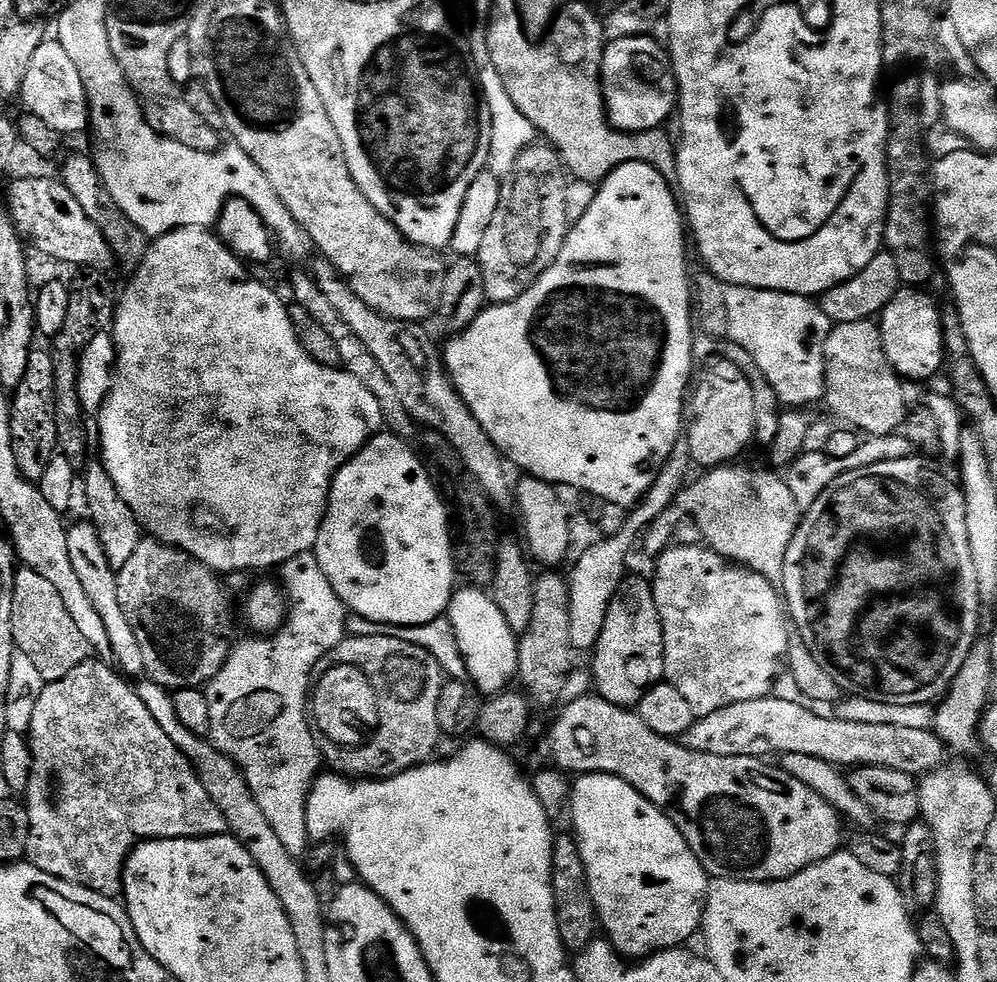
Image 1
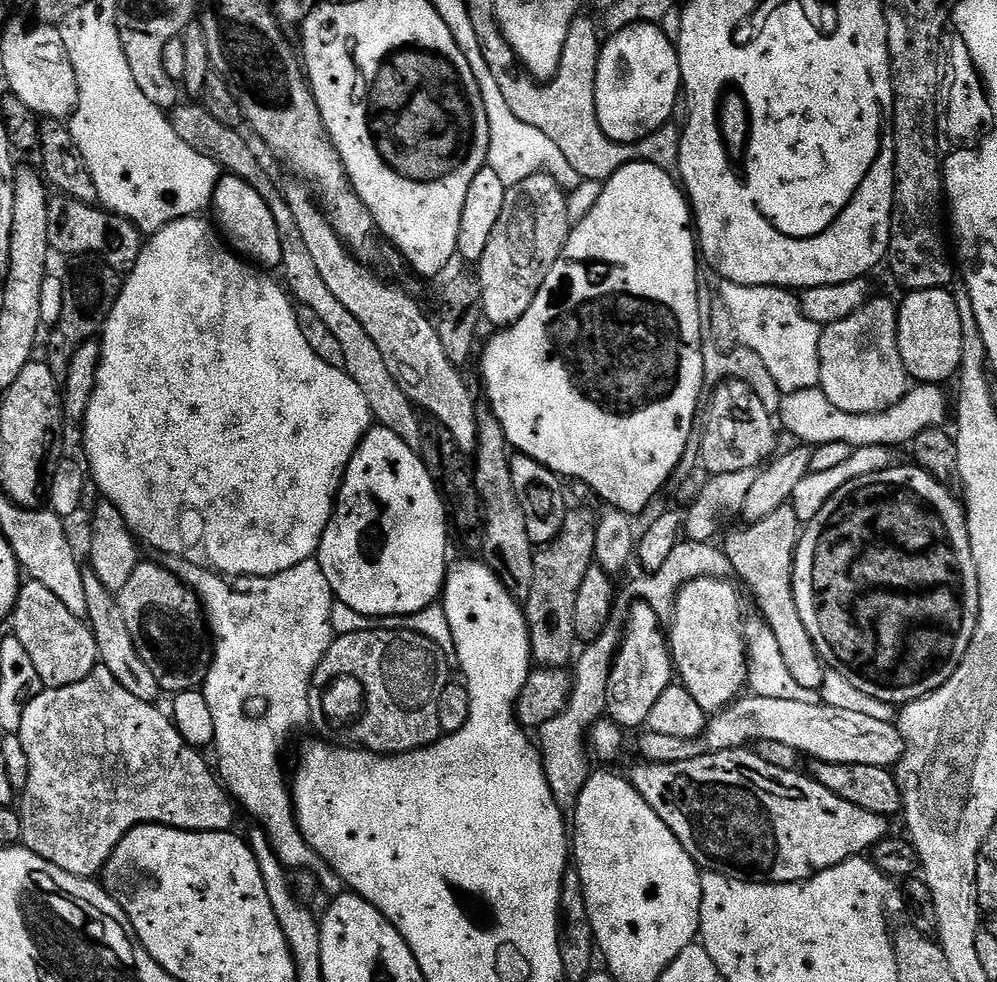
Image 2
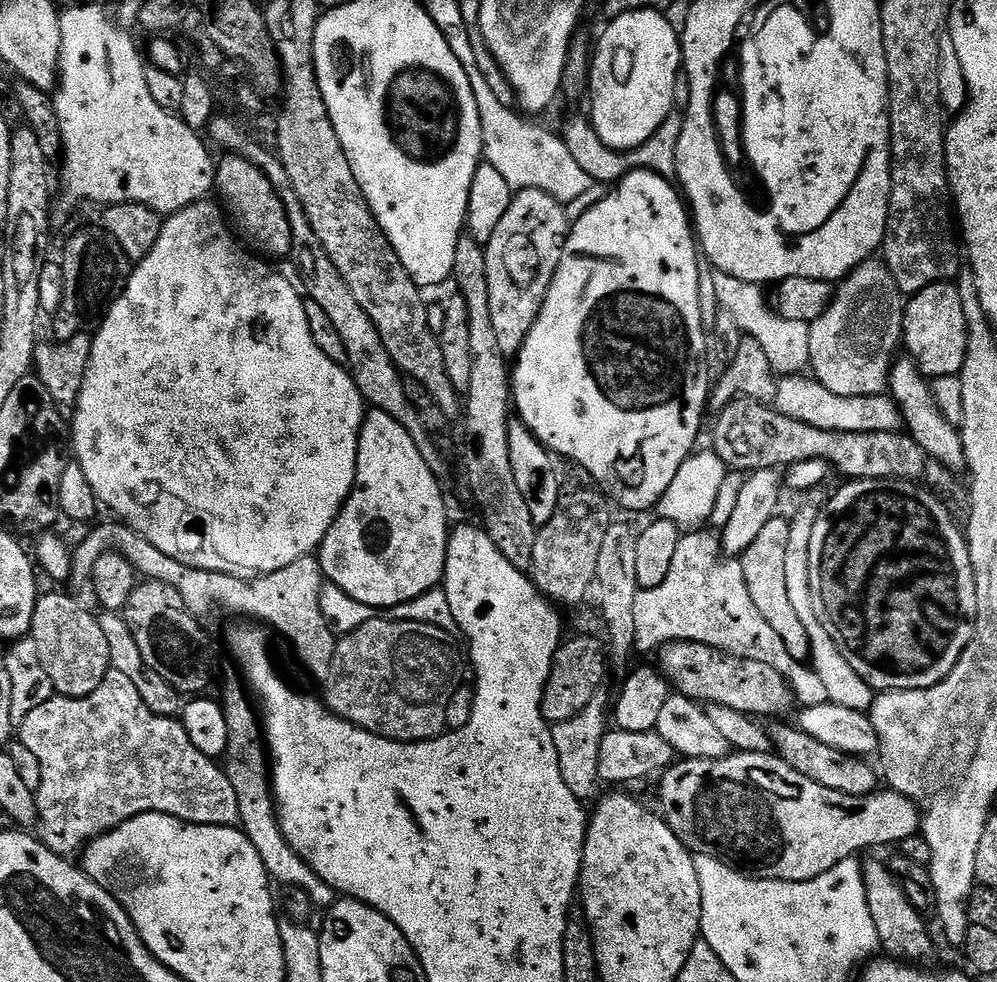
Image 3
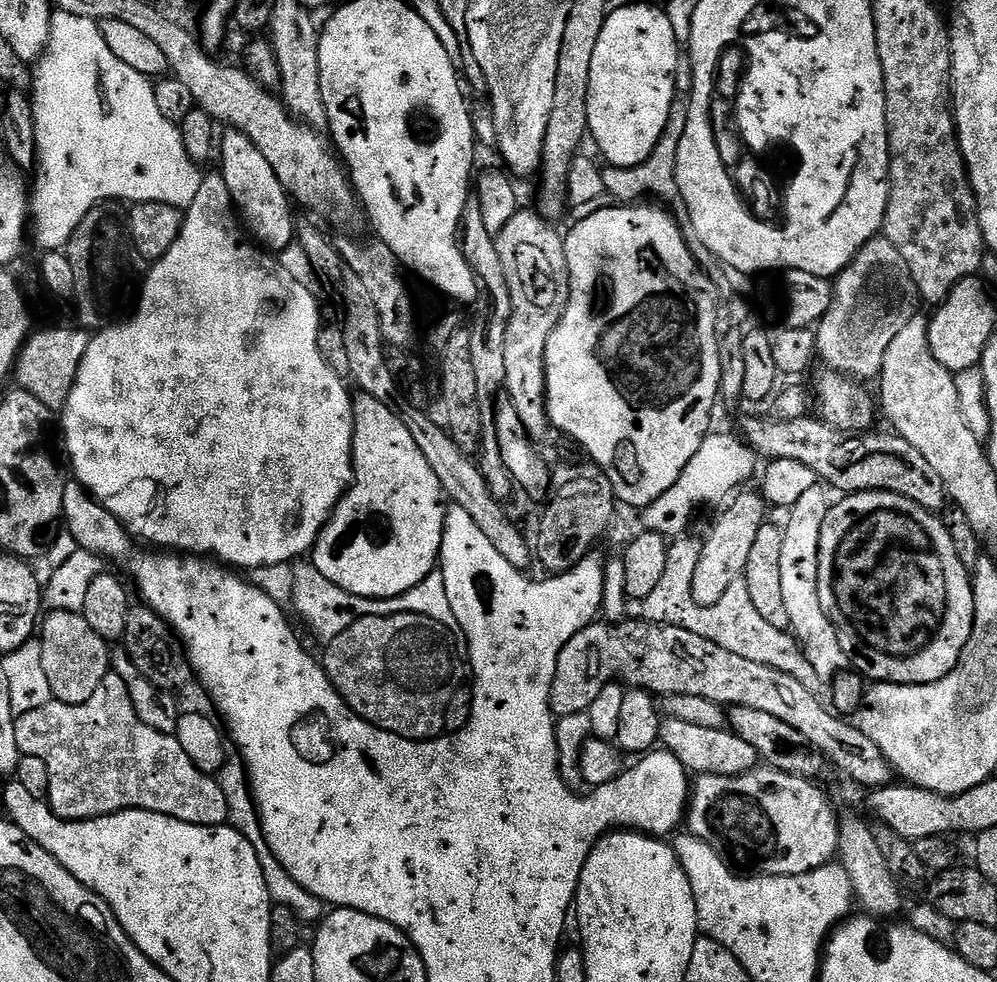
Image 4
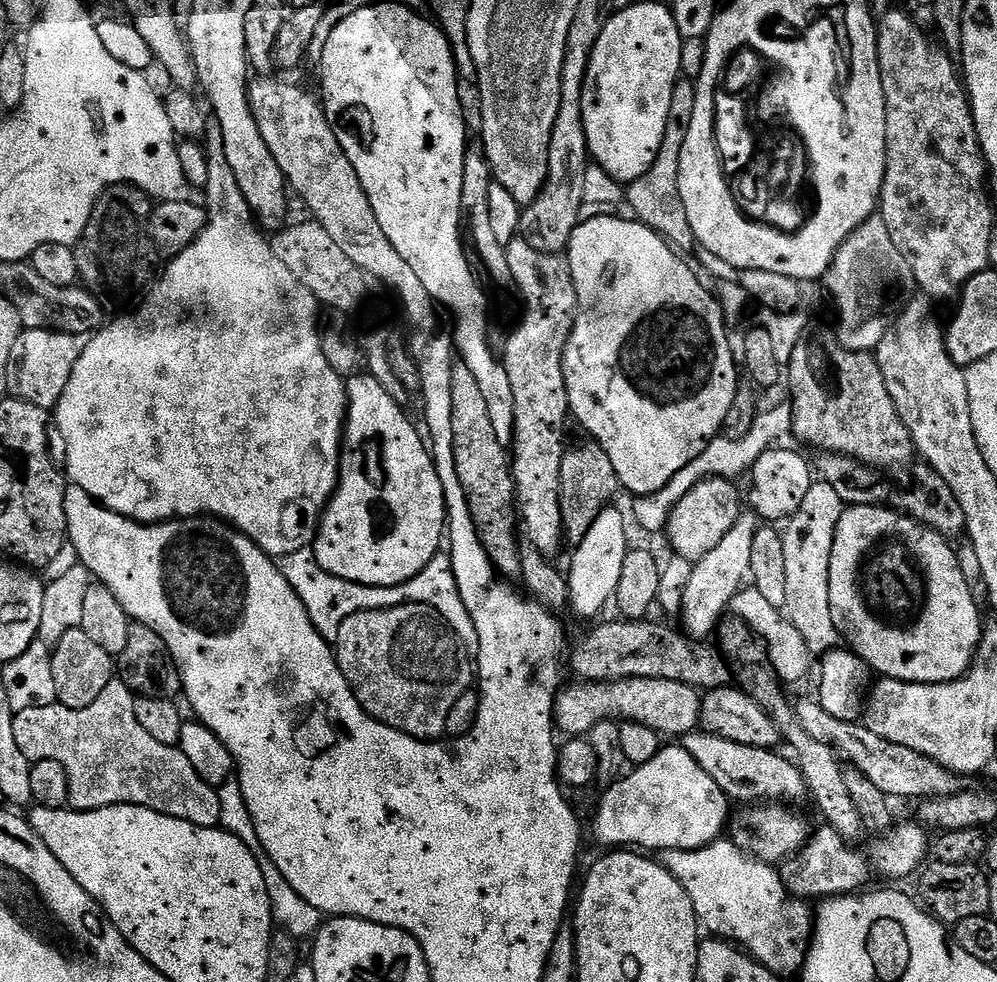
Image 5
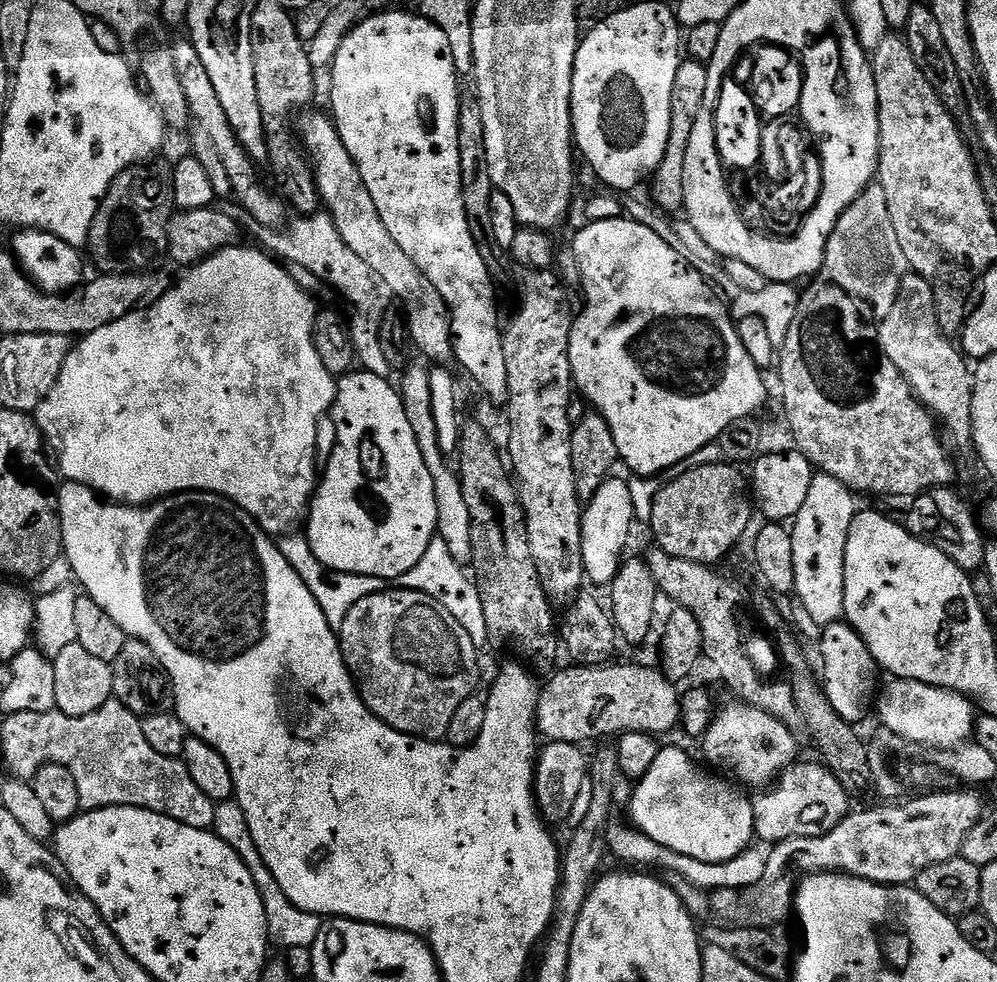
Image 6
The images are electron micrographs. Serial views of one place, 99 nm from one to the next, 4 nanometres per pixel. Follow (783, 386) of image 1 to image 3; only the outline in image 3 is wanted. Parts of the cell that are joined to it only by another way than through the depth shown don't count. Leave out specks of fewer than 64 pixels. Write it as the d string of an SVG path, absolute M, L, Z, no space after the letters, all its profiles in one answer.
M713 271L712 288L716 291L719 307L730 314L737 323L738 330L745 337L754 339L762 346L766 358L770 358L770 366L776 371L777 377L801 375L811 365L810 358L810 327L802 322L788 320L764 297L759 283L750 280L739 280L725 272Z

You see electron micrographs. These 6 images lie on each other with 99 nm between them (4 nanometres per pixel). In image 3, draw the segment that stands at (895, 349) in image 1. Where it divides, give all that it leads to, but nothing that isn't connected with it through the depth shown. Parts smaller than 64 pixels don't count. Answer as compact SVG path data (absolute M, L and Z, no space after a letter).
M928 282L915 293L916 296L907 301L904 310L903 347L908 347L907 355L920 367L920 372L926 378L946 376L959 377L962 366L966 362L968 345L968 312L964 309L964 296L952 285L952 282Z

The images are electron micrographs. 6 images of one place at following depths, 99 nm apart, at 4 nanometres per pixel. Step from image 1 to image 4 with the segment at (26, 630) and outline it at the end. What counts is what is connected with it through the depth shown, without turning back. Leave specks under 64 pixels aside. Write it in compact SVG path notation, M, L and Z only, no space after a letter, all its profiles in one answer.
M49 611L43 617L38 628L38 639L42 646L42 667L45 668L46 678L50 682L53 701L62 704L81 704L94 698L94 690L102 686L110 671L109 641L94 634L94 630L90 630L90 622L86 622L86 618L81 613L56 611Z

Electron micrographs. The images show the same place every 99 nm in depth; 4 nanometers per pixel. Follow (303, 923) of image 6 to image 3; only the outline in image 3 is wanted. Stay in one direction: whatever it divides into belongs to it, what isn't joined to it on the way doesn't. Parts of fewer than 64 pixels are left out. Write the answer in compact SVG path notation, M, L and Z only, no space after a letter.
M232 680L224 688L222 703L224 706L224 721L228 735L228 750L223 757L222 764L230 778L230 786L234 786L234 794L238 798L239 827L250 838L250 842L258 850L258 858L262 858L262 866L266 866L269 877L277 885L285 884L288 888L297 888L299 894L313 909L327 910L336 903L338 893L286 842L280 829L280 819L276 816L276 797L272 790L270 775L270 756L266 751L265 741L262 739L262 728L258 723L258 716L252 713L252 704L244 697L245 689Z

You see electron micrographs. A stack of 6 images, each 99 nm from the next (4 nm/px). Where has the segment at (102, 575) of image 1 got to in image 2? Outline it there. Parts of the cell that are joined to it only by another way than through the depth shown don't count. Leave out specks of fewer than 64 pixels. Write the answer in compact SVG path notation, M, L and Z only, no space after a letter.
M91 570L85 571L82 587L86 590L86 610L88 611L86 623L98 642L100 664L109 668L118 683L126 686L126 690L130 690L134 698L147 704L156 704L159 701L160 692L162 693L162 685L152 667L142 658L130 630L126 630L126 618L122 618L117 593L106 590L98 574Z

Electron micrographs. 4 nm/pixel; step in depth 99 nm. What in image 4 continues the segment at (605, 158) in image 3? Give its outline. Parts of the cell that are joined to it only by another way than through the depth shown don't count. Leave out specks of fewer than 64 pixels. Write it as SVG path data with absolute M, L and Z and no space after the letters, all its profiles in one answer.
M677 98L672 103L672 109L670 110L670 118L668 119L668 125L666 130L662 134L662 138L658 142L658 146L650 154L650 158L646 158L646 162L642 162L638 166L633 168L614 168L611 166L605 167L605 172L601 174L600 180L604 183L603 191L607 195L611 196L613 201L619 202L624 206L632 206L637 202L643 201L645 198L652 198L648 196L657 196L660 201L663 202L669 209L674 210L675 215L680 218L687 217L688 207L684 205L684 199L682 194L678 190L678 178L676 177L676 163L678 162L678 142L682 142L682 134L686 130L686 118L688 117L688 102L687 99Z

